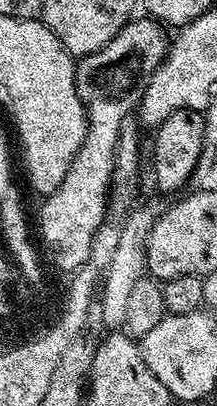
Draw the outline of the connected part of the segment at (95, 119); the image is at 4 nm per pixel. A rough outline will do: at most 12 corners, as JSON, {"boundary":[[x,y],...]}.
{"boundary":[[132,18],[75,66],[87,133],[39,208],[59,268],[83,267],[108,219],[119,131],[167,57]]}

